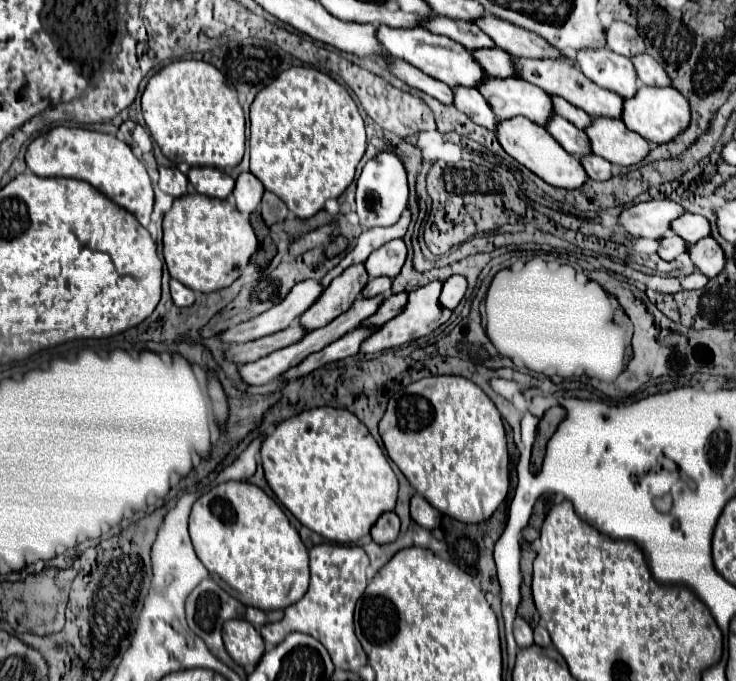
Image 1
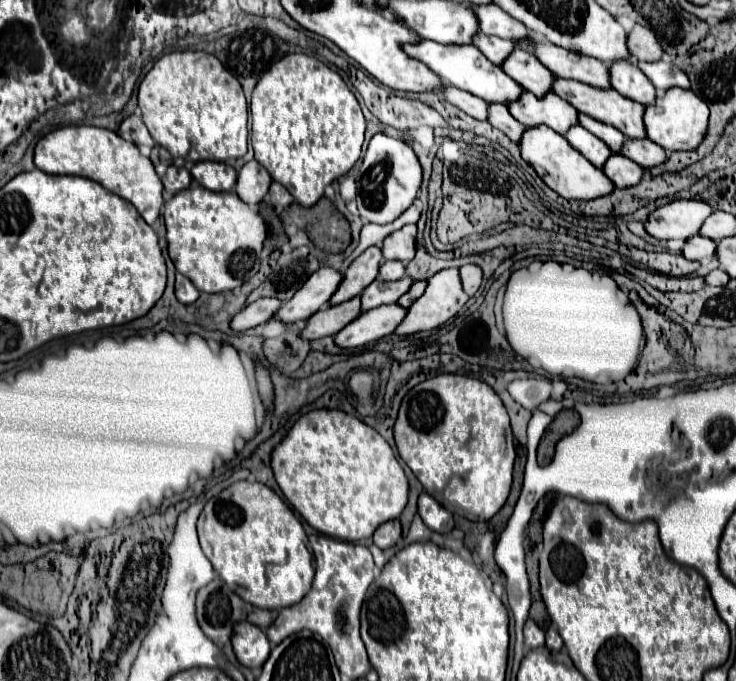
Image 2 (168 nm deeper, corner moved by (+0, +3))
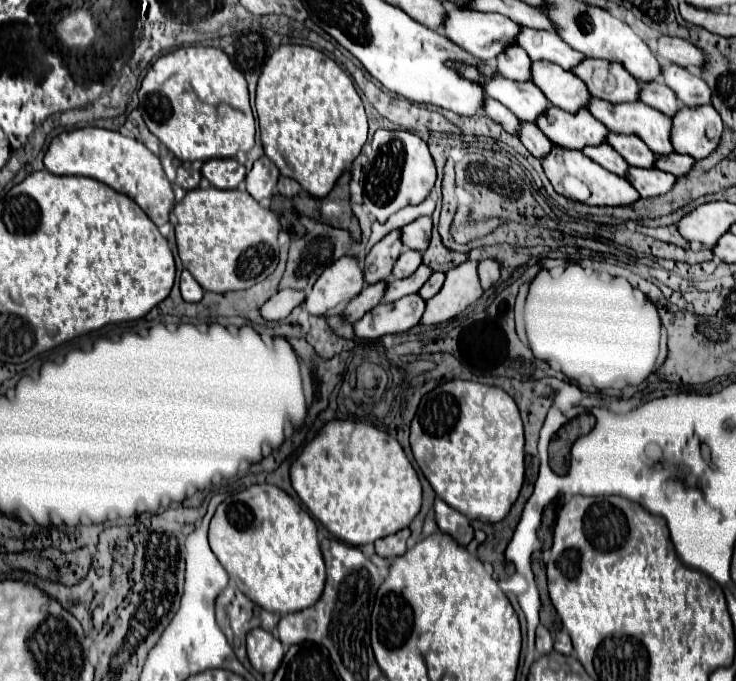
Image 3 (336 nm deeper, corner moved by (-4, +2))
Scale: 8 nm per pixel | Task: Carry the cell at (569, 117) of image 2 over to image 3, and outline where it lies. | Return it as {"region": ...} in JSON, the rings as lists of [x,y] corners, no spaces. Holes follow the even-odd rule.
{"region":[[[549,107],[535,119],[535,125],[543,131],[543,135],[547,135],[549,141],[569,149],[599,145],[609,133],[609,129],[583,107],[577,113],[567,113],[559,107]]]}

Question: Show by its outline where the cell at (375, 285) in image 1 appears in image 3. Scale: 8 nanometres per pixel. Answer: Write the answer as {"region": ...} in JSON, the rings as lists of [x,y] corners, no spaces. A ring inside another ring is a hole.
{"region":[[[405,249],[405,251],[399,255],[399,259],[397,259],[395,267],[393,267],[393,277],[395,277],[395,279],[405,279],[405,277],[409,277],[419,265],[421,265],[421,253],[419,253],[419,251]]]}

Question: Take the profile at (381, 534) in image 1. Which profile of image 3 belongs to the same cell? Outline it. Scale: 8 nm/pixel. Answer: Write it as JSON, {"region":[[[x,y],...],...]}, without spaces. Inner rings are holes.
{"region":[[[401,529],[393,535],[387,535],[387,537],[381,537],[375,541],[375,551],[389,559],[389,557],[397,557],[397,555],[403,555],[405,553],[405,541],[409,537],[409,529]]]}

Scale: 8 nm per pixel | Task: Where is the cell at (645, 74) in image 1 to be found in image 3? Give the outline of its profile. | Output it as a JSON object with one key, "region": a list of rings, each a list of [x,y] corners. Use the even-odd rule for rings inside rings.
{"region":[[[663,63],[661,65],[661,79],[665,81],[667,87],[671,87],[677,95],[677,99],[683,105],[695,107],[695,105],[705,105],[711,103],[711,89],[707,83],[703,83],[701,77],[689,73],[687,69],[673,65],[673,63]]]}

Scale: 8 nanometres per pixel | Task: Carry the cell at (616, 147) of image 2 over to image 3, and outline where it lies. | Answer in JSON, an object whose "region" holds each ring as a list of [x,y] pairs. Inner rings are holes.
{"region":[[[609,133],[607,143],[629,163],[635,167],[653,167],[655,155],[651,149],[639,141],[635,135],[619,135],[619,133]]]}

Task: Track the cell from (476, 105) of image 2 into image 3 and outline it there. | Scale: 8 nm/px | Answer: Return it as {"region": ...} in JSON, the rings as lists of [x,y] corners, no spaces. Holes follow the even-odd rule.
{"region":[[[485,97],[485,101],[483,101],[483,113],[485,113],[489,119],[493,119],[495,123],[499,123],[505,131],[517,135],[519,119],[517,119],[505,105],[501,105],[499,101],[495,101],[495,99],[491,99],[491,97]]]}

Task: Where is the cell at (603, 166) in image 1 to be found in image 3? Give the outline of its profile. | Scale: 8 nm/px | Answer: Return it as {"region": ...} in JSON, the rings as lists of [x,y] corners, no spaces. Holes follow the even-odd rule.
{"region":[[[629,167],[625,173],[625,179],[637,189],[637,193],[641,197],[655,197],[655,195],[663,195],[667,193],[673,183],[675,183],[675,175],[659,171],[655,167],[651,169],[643,169],[643,167]]]}

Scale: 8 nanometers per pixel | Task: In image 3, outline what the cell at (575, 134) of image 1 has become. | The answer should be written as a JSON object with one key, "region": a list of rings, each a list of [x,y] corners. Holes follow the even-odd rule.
{"region":[[[607,143],[587,145],[587,147],[583,149],[583,153],[585,153],[589,159],[593,159],[595,163],[599,163],[601,167],[605,167],[607,171],[615,173],[615,175],[625,175],[627,167],[629,167],[627,161],[625,161],[611,145],[607,145]]]}

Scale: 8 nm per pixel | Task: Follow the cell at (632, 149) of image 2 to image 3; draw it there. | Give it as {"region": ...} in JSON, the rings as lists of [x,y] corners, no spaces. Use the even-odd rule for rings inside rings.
{"region":[[[679,153],[655,157],[655,167],[661,171],[667,171],[667,173],[673,173],[675,177],[685,175],[691,169],[691,163],[695,163],[695,159],[691,159],[689,155],[679,155]]]}

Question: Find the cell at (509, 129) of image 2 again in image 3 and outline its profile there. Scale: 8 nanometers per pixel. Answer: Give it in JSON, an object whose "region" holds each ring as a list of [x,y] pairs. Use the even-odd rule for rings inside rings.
{"region":[[[521,121],[521,125],[519,125],[519,141],[537,159],[547,155],[547,151],[551,151],[551,147],[553,147],[553,143],[535,127],[535,123],[527,123],[527,121]]]}

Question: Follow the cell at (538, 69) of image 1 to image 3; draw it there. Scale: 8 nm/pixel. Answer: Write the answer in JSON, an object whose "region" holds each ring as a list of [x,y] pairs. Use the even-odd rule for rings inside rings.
{"region":[[[591,97],[587,103],[589,113],[599,119],[609,131],[613,133],[625,133],[625,135],[637,135],[655,155],[661,153],[671,153],[671,141],[669,141],[669,129],[671,129],[671,117],[659,113],[657,109],[651,109],[649,105],[641,103],[641,101],[633,101],[633,103],[607,103],[603,99],[595,99]]]}

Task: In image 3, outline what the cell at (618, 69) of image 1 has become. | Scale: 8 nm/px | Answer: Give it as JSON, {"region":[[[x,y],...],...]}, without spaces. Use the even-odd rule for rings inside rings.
{"region":[[[659,79],[639,81],[639,99],[645,105],[655,107],[657,111],[665,113],[667,117],[675,115],[675,111],[677,111],[675,93],[671,89],[667,89],[667,85],[663,81],[659,81]]]}

